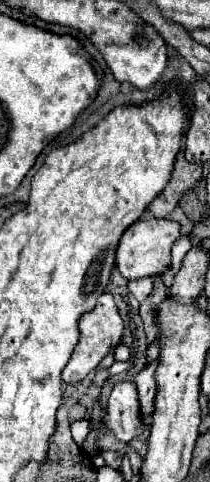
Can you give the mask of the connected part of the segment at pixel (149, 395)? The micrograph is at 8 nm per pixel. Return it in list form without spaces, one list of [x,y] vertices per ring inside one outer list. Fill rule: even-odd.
[[[153,360],[135,378],[135,384],[137,384],[137,390],[139,390],[139,400],[141,400],[141,412],[143,412],[143,416],[151,416],[153,414],[153,408],[155,408],[155,364],[159,364],[159,360]]]

